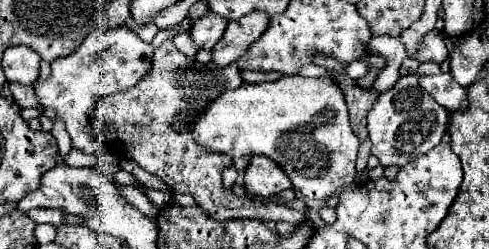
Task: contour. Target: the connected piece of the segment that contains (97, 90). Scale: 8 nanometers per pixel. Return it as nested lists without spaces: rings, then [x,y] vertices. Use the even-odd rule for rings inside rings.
[[[119,26],[106,31],[93,30],[83,40],[83,44],[69,56],[59,58],[51,64],[51,76],[45,82],[35,84],[35,92],[39,98],[39,104],[47,108],[55,108],[61,120],[67,126],[67,132],[73,140],[73,146],[94,154],[102,147],[97,141],[93,130],[89,130],[89,110],[105,96],[113,92],[123,92],[137,82],[143,80],[143,76],[151,70],[151,58],[153,58],[153,46],[143,42],[135,32],[131,32],[127,26]]]

